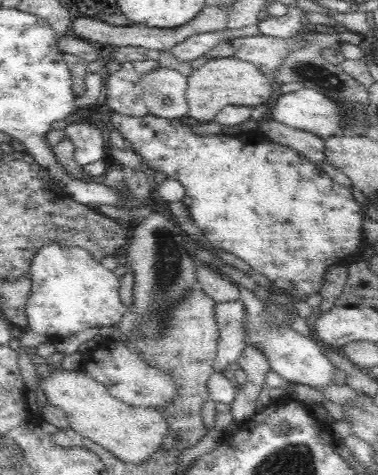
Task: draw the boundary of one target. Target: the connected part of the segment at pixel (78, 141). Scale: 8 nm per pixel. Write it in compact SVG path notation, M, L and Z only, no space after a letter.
M78 119L64 130L65 137L74 145L75 160L81 167L104 159L107 145L104 129L98 123L84 120Z

